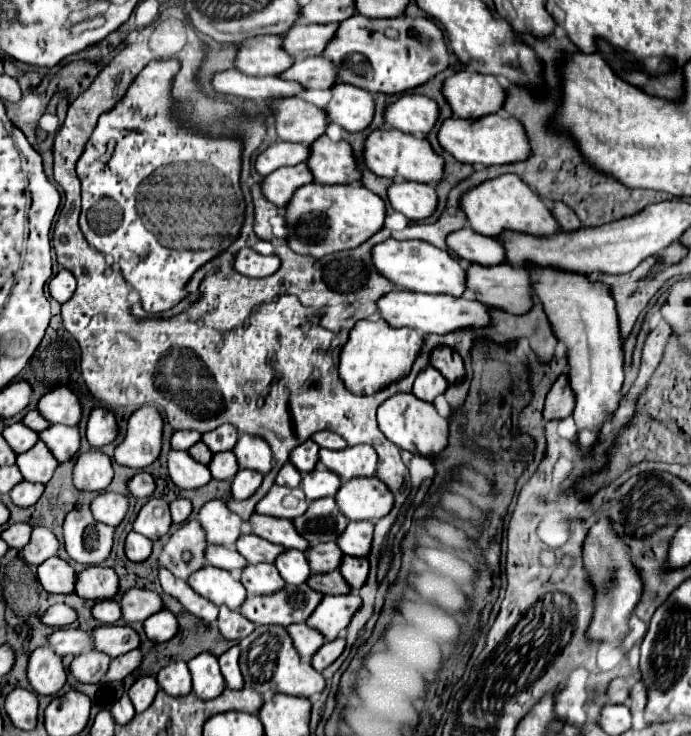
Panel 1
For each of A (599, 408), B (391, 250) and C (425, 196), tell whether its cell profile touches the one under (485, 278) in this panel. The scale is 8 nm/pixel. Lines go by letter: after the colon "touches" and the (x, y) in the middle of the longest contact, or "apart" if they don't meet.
A: touches (532, 285)
B: touches (464, 279)
C: apart

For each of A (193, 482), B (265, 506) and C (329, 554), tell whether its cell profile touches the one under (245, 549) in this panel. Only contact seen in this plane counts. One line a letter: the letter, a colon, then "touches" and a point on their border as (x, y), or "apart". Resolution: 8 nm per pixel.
A: apart
B: apart
C: apart

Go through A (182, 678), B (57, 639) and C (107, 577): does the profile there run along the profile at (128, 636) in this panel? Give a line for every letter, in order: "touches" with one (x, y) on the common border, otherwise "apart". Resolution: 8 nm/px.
A: apart
B: touches (90, 639)
C: apart

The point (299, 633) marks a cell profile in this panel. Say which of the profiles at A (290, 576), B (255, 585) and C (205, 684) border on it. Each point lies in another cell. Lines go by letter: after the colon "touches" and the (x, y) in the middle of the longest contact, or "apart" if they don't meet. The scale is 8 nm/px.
A: apart
B: apart
C: apart

